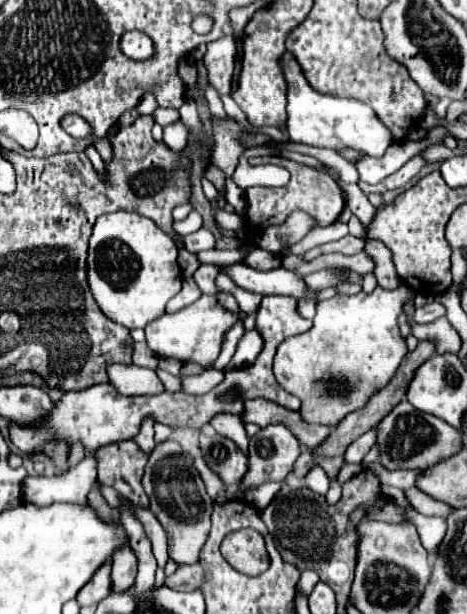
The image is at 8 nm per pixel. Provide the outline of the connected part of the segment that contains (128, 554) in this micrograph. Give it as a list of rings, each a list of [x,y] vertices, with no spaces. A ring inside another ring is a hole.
[[[123,544],[123,548],[117,548],[113,554],[113,572],[111,572],[113,592],[117,594],[125,592],[133,584],[135,576],[137,576],[137,556],[133,548],[129,548],[129,544]]]

